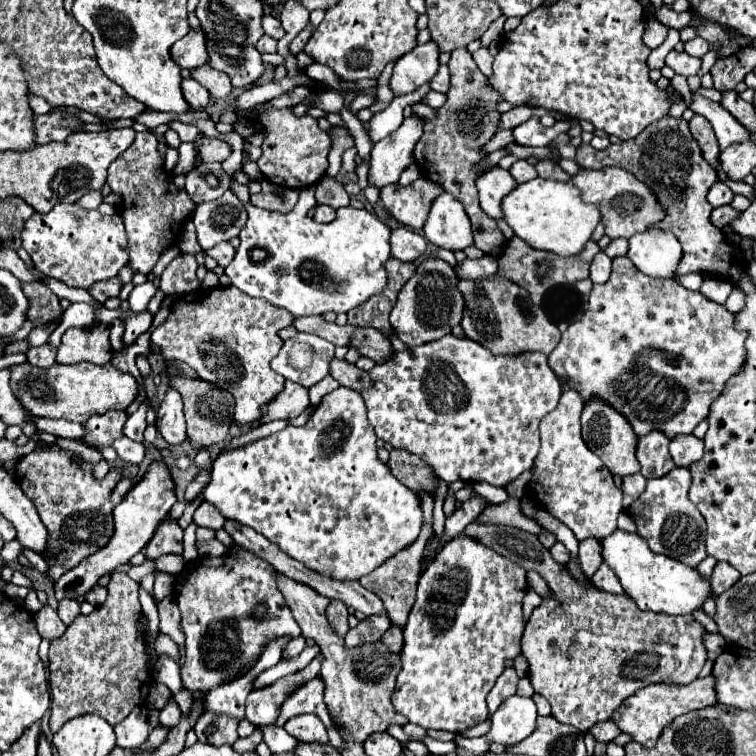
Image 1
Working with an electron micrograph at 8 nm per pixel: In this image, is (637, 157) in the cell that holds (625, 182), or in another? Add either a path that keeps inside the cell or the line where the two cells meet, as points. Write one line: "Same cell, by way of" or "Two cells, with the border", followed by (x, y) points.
Two cells, with the border (588, 169), (601, 170), (608, 166), (623, 167), (623, 169), (630, 171), (639, 181), (645, 183), (649, 189), (652, 189), (659, 203)

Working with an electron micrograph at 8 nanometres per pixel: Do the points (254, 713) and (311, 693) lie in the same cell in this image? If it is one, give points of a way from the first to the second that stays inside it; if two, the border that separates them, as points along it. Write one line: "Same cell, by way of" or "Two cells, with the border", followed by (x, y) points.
Two cells, with the border (275, 724), (277, 717), (280, 715), (281, 705), (290, 695), (319, 676)

